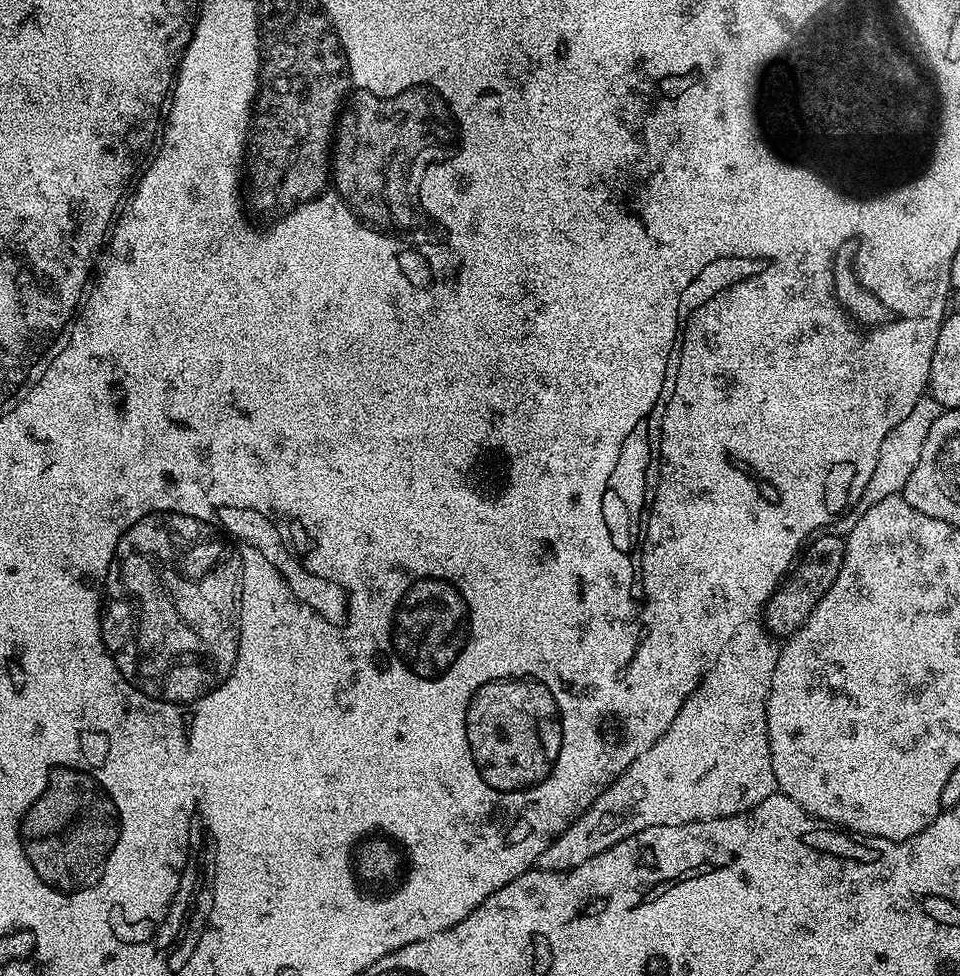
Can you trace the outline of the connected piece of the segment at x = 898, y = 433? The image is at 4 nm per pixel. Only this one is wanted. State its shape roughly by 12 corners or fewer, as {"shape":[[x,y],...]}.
{"shape":[[931,394],[886,434],[862,498],[832,523],[847,537],[882,498],[899,496],[938,422]]}

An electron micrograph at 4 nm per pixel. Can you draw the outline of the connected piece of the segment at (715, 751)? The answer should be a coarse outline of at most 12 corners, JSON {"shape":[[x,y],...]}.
{"shape":[[763,623],[722,646],[670,730],[560,837],[541,872],[650,826],[777,795]]}

